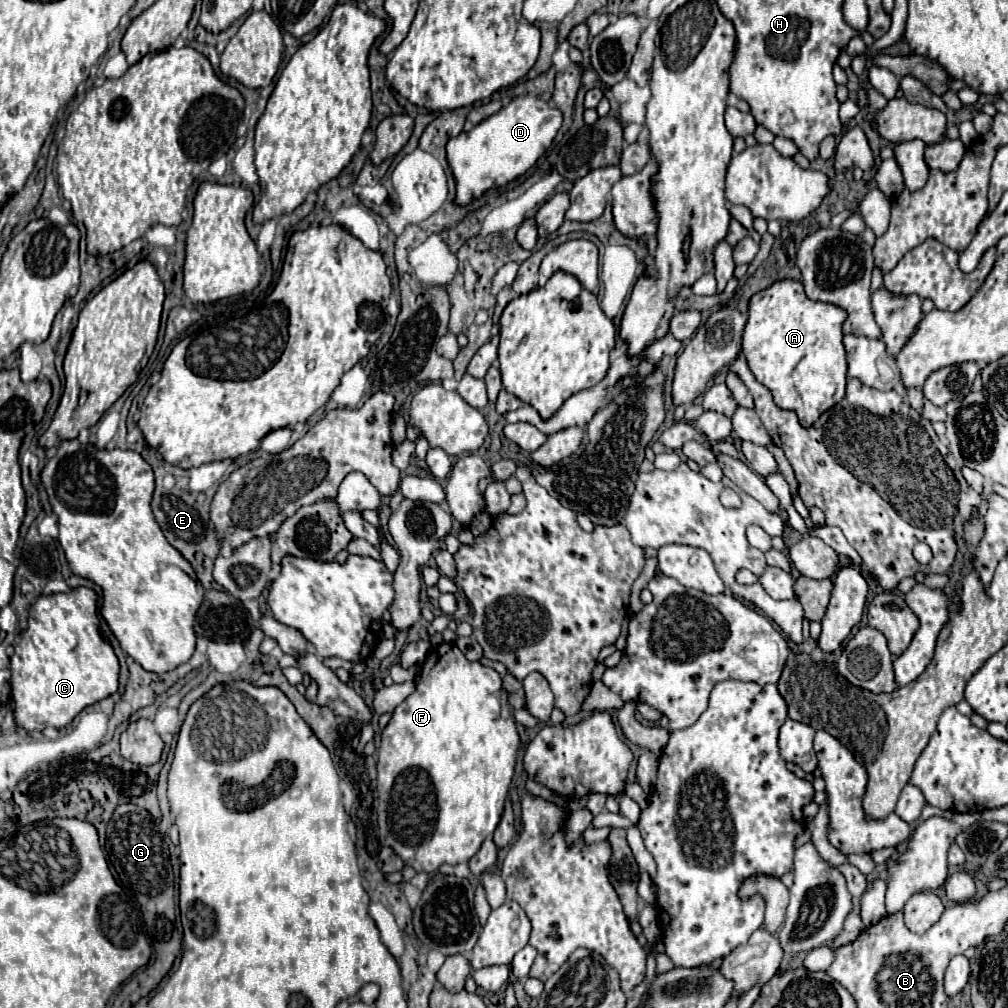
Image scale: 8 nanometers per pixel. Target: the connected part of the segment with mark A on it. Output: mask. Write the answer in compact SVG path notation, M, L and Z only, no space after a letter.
M778 280L766 290L756 292L748 304L748 322L742 336L742 352L758 382L774 396L782 410L792 410L804 428L810 428L822 412L844 398L846 390L846 352L842 344L842 324L846 312L834 304L808 300L804 286L798 280Z

